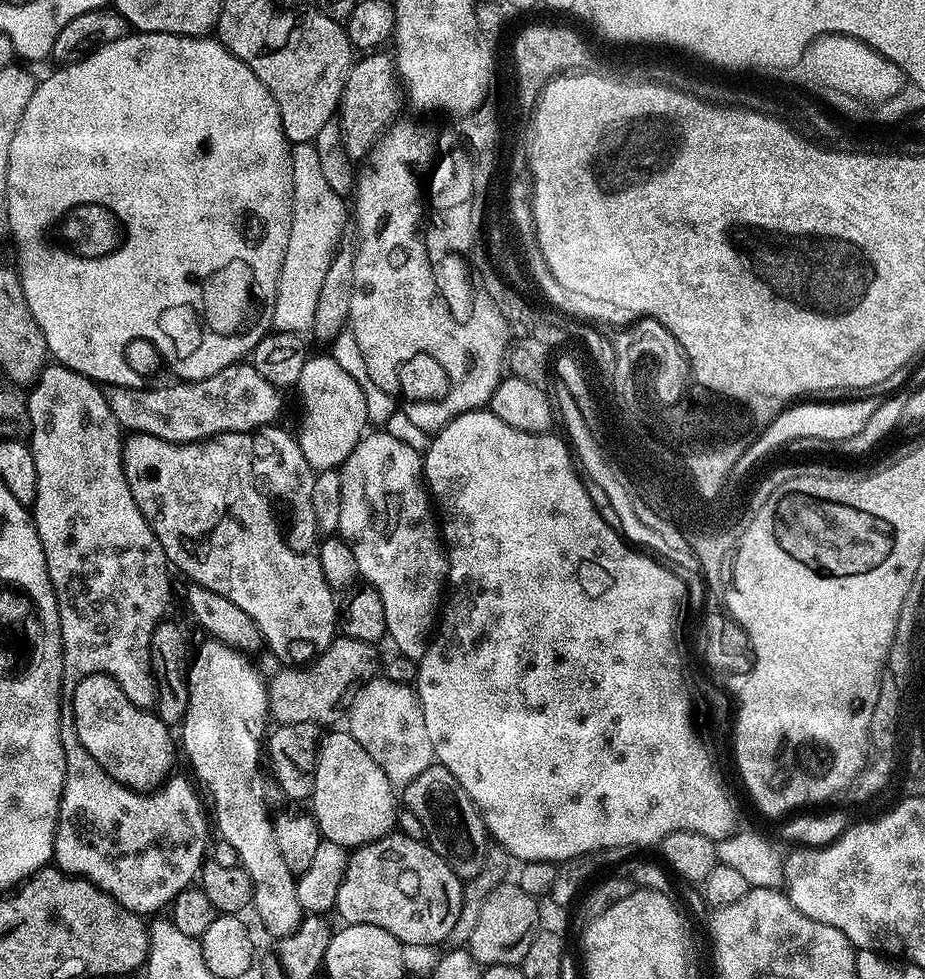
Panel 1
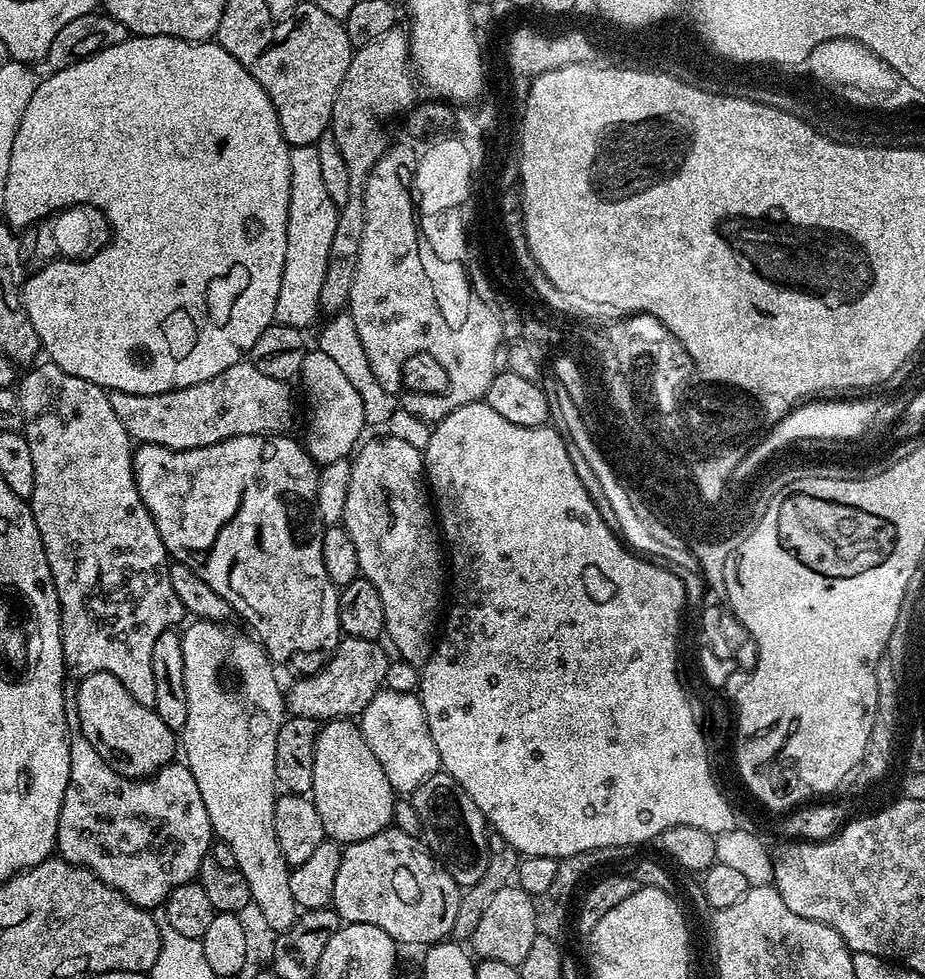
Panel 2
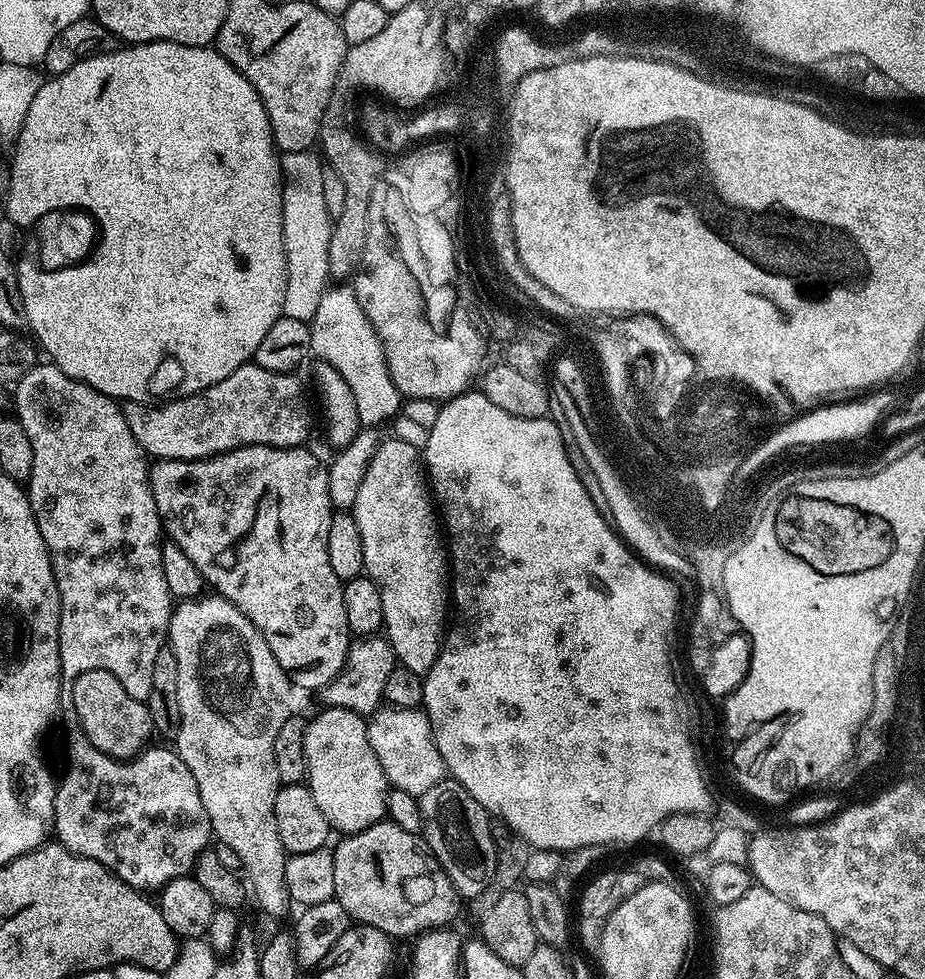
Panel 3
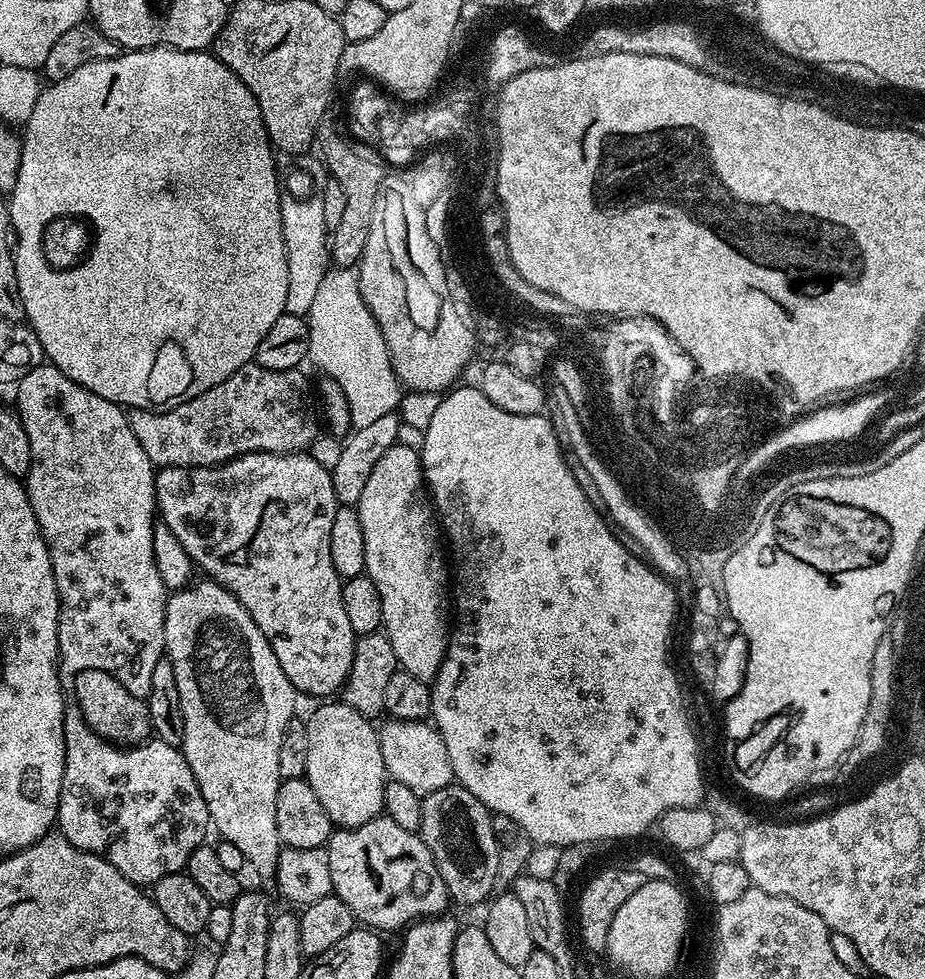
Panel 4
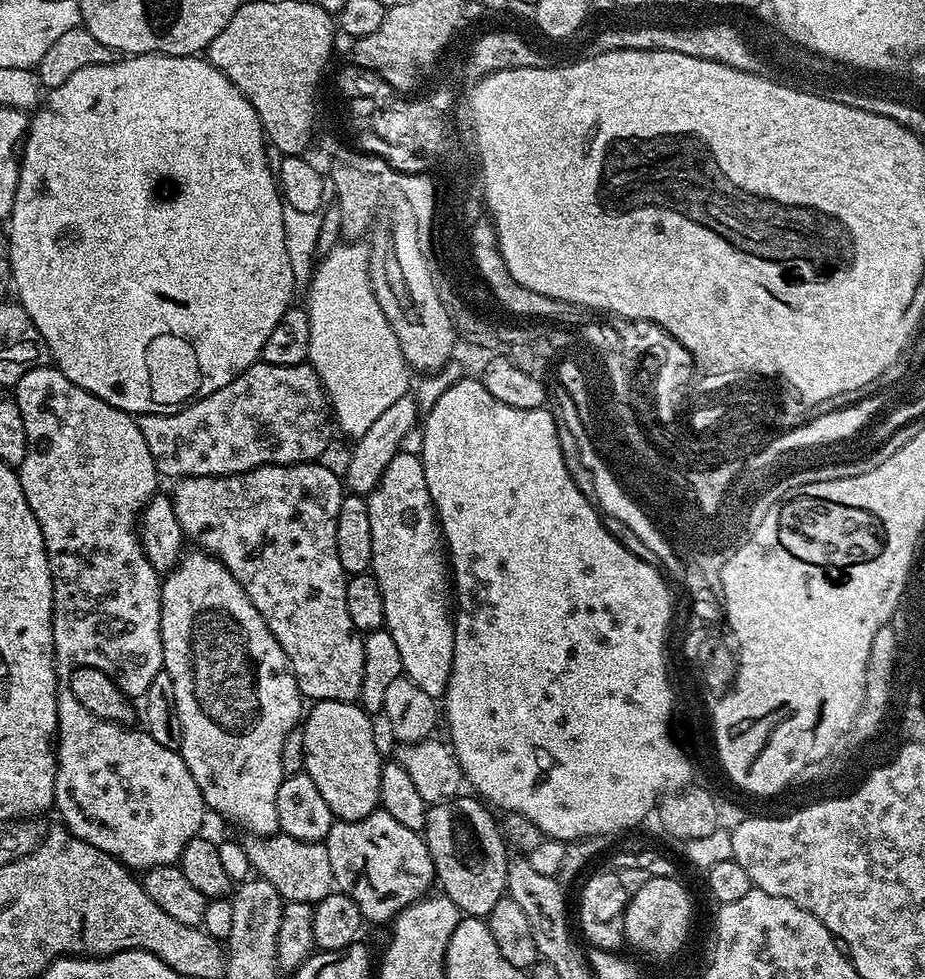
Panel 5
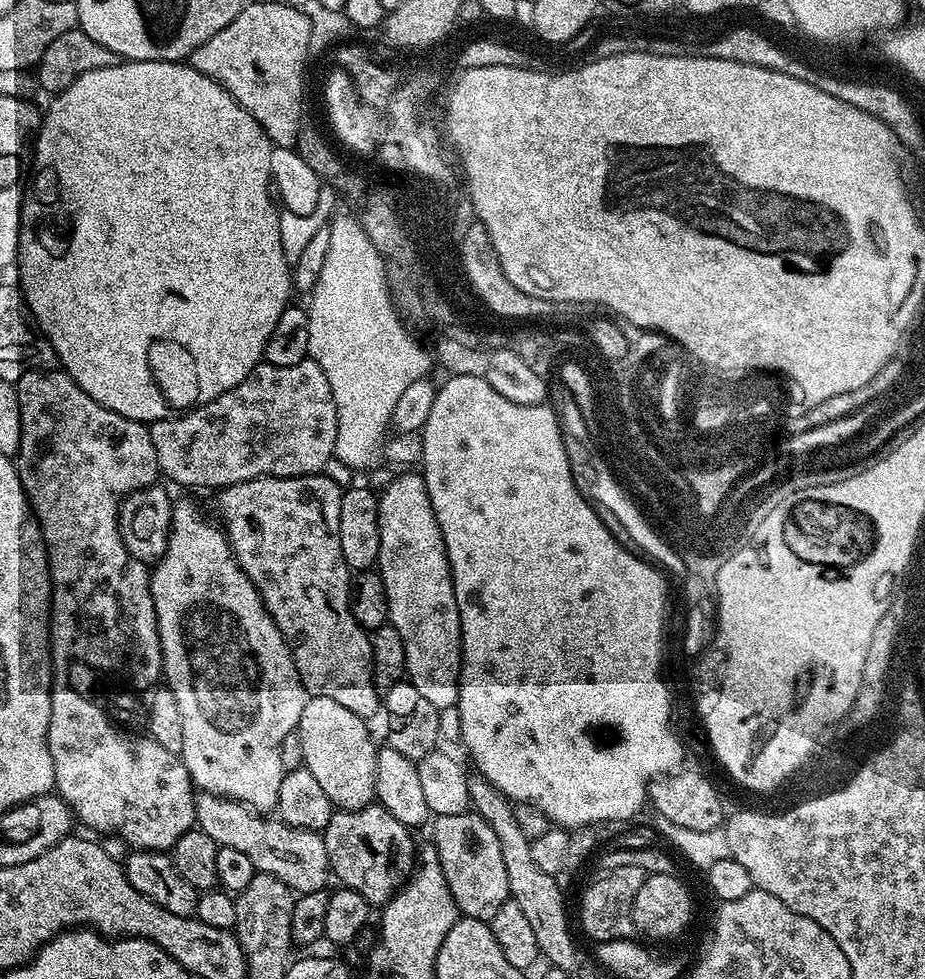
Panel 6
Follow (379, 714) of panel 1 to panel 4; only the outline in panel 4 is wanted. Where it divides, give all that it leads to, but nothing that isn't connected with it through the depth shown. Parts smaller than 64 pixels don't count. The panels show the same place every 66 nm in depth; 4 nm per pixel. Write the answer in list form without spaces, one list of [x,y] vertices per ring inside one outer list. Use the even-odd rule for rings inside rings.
[[[388,718],[386,720],[384,725],[379,725],[378,737],[384,770],[391,779],[402,782],[405,786],[410,786],[410,790],[414,790],[421,798],[429,796],[434,790],[442,790],[447,784],[453,783],[450,754],[446,754],[446,746],[442,742],[439,732],[431,723],[425,722],[423,719],[397,720]]]

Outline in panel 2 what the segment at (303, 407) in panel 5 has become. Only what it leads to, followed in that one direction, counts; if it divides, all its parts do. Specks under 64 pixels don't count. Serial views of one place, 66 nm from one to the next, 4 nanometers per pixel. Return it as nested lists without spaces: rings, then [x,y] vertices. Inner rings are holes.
[[[250,362],[222,370],[206,382],[176,388],[162,394],[108,392],[118,422],[126,426],[133,441],[157,444],[173,450],[194,450],[222,442],[231,436],[284,434],[292,424],[292,392],[289,385],[262,374]]]

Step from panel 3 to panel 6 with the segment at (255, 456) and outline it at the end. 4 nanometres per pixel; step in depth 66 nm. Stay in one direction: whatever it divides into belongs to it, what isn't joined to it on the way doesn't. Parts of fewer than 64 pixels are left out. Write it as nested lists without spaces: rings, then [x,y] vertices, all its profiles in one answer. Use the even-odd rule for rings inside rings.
[[[317,474],[314,476],[291,476],[282,478],[281,476],[259,476],[246,482],[231,484],[228,488],[219,489],[220,496],[220,516],[219,523],[228,534],[228,545],[232,547],[232,553],[236,555],[236,560],[240,564],[240,569],[250,578],[250,582],[258,590],[266,610],[274,618],[278,630],[288,641],[288,647],[292,650],[292,657],[296,663],[296,669],[300,675],[305,689],[311,695],[334,698],[334,702],[339,702],[341,706],[346,706],[346,710],[354,710],[354,714],[365,718],[372,718],[376,711],[381,711],[382,696],[374,682],[372,673],[372,642],[369,633],[350,614],[348,605],[348,582],[350,579],[350,569],[346,566],[346,558],[342,558],[342,542],[338,542],[338,506],[340,505],[341,485],[336,485],[328,477],[328,474]]]

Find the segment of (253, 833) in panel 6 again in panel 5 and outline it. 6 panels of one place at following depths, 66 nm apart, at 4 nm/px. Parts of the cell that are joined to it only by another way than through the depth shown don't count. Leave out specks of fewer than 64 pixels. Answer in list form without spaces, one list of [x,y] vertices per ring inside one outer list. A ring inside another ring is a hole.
[[[248,834],[243,837],[242,843],[246,850],[246,858],[250,858],[252,863],[252,872],[259,879],[270,882],[270,886],[274,886],[274,890],[278,890],[278,894],[285,902],[293,900],[315,906],[319,900],[326,898],[334,891],[332,871],[330,870],[330,854],[324,848],[323,843],[302,842],[298,838],[290,838],[283,834],[263,838]]]

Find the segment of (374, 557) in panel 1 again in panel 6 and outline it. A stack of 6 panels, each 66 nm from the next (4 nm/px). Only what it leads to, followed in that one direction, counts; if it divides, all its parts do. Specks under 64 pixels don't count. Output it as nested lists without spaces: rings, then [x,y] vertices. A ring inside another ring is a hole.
[[[404,470],[397,480],[392,480],[378,496],[378,558],[376,568],[386,586],[388,623],[402,638],[402,650],[406,650],[406,680],[411,683],[439,710],[455,709],[460,685],[462,662],[462,630],[458,602],[452,585],[452,571],[448,551],[442,538],[442,530],[436,521],[434,506],[426,490],[423,475],[416,470]]]

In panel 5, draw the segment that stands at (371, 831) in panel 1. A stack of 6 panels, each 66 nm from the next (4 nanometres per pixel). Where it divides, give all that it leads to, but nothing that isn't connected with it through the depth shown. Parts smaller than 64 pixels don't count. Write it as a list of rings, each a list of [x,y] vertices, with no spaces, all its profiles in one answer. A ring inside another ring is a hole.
[[[318,700],[302,720],[304,771],[326,798],[336,820],[361,820],[377,811],[380,803],[380,748],[376,745],[373,717],[359,703]]]

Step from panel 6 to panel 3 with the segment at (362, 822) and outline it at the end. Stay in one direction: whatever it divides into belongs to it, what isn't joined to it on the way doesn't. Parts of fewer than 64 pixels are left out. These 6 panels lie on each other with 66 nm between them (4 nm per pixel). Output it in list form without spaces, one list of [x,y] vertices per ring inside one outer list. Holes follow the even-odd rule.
[[[385,818],[379,824],[361,832],[345,835],[341,840],[344,841],[332,852],[334,898],[356,924],[374,926],[389,938],[397,938],[396,936],[416,938],[425,932],[451,925],[451,920],[455,918],[456,911],[462,904],[461,897],[456,895],[456,887],[452,885],[448,875],[444,873],[417,833],[402,830],[402,826]]]

